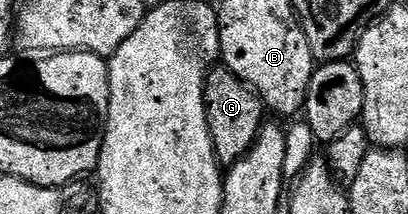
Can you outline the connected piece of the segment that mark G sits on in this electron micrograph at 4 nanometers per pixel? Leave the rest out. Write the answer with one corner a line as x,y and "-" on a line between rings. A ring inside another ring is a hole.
215,65
206,74
204,101
214,156
223,168
228,169
233,163
239,163
254,143
264,122
264,104
248,84
240,81
240,77
236,77
236,73
232,73
224,65

